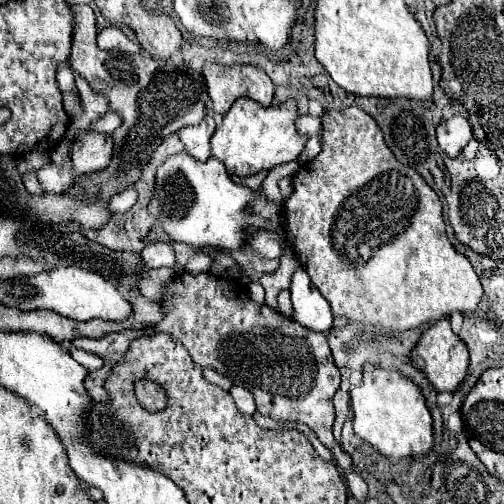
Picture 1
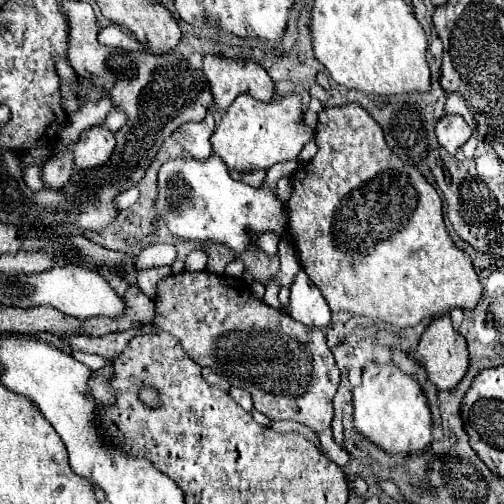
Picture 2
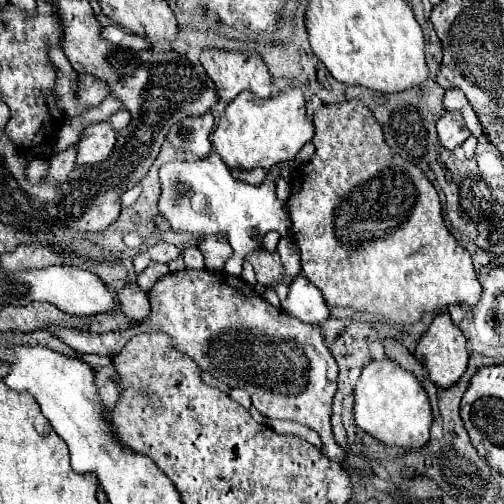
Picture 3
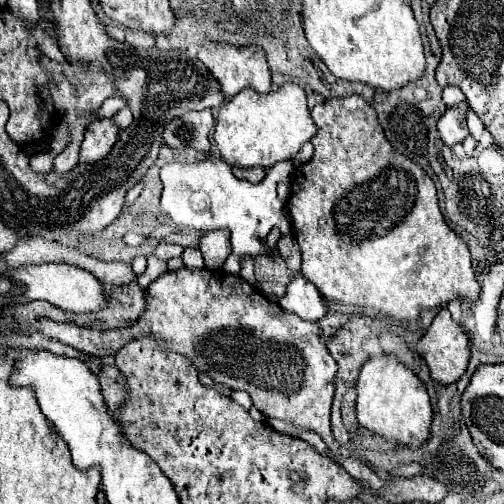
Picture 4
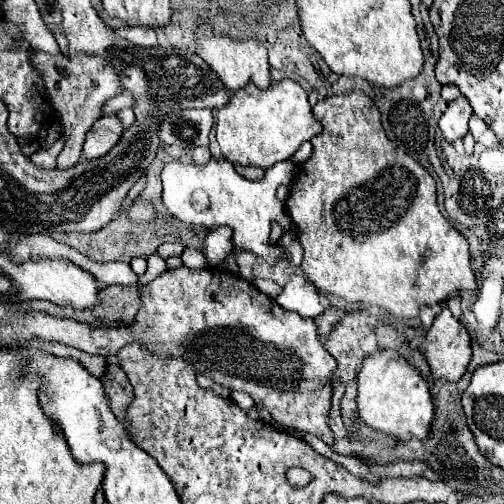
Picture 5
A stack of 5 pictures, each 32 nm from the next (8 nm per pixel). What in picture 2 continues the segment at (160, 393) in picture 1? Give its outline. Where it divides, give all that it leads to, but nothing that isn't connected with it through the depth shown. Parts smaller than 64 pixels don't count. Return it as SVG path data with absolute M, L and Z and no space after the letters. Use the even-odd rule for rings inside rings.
M148 386L139 388L139 397L146 405L150 407L156 407L159 403L157 391Z

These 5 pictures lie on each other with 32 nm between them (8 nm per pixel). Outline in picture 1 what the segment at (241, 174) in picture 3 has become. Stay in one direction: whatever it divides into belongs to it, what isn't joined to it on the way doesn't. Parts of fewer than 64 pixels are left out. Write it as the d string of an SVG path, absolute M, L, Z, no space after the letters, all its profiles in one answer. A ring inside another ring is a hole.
M258 172L258 174L250 176L250 178L240 178L240 176L232 176L232 180L236 180L236 182L238 182L238 184L242 184L242 186L248 186L250 190L260 190L260 186L262 186L264 178L266 178L266 172Z

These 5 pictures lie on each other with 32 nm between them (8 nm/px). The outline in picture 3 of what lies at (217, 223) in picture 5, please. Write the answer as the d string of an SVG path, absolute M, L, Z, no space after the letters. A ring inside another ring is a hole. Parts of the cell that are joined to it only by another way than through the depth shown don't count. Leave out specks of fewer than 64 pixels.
M212 152L204 160L172 160L160 168L162 194L158 212L168 220L172 232L186 232L202 240L208 236L222 236L232 246L234 254L226 262L224 272L232 276L242 274L242 260L256 250L256 244L266 232L276 230L290 234L290 220L286 206L276 198L276 184L270 176L260 186L234 180L222 158Z

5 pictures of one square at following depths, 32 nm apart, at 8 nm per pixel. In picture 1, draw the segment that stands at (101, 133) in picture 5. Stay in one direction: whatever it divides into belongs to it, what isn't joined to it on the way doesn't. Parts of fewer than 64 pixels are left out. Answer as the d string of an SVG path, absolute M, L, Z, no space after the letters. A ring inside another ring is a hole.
M80 134L70 150L76 174L94 174L108 168L110 156L112 138L106 134Z

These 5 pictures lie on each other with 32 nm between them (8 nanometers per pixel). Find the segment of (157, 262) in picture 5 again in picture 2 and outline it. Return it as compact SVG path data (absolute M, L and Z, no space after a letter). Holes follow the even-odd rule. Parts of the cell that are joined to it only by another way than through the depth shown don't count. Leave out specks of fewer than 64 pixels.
M160 266L160 268L148 268L148 270L142 270L138 274L138 286L140 290L148 296L148 298L156 298L158 294L158 282L168 278L172 275L172 271L168 266Z

